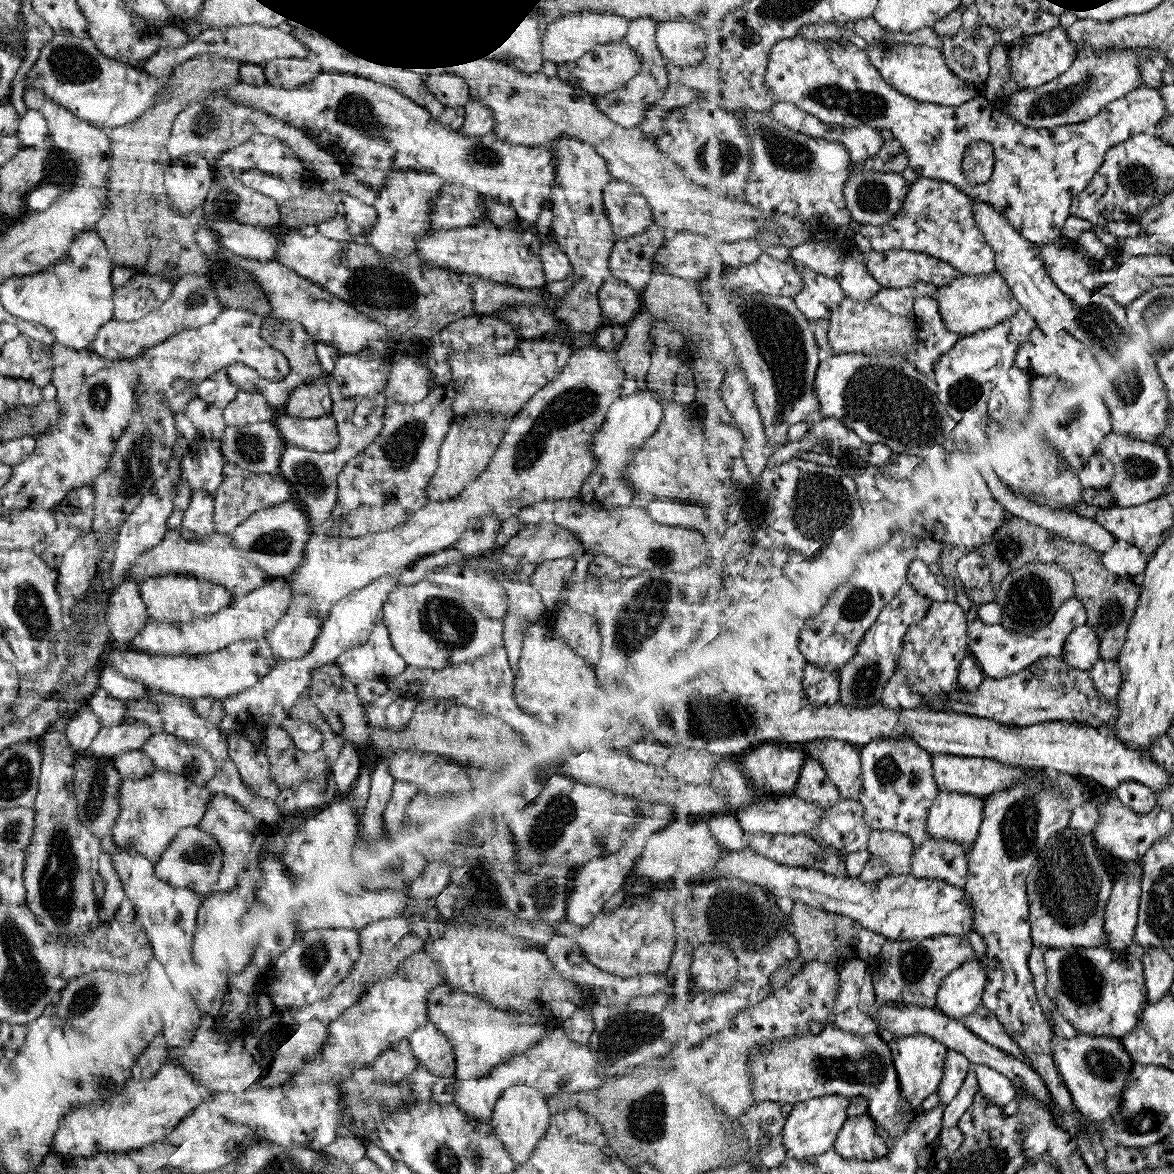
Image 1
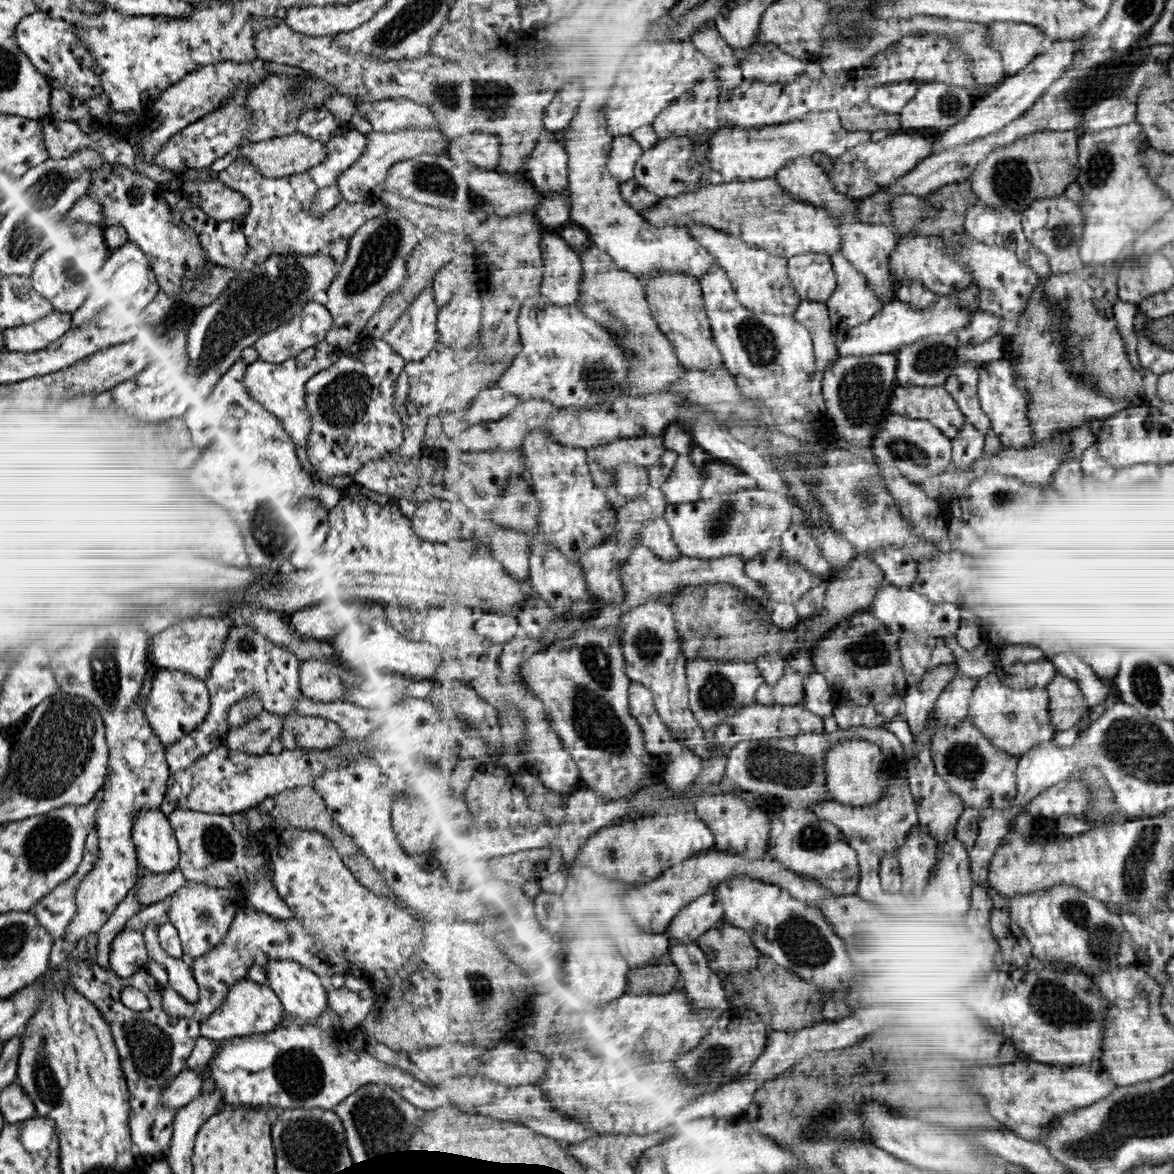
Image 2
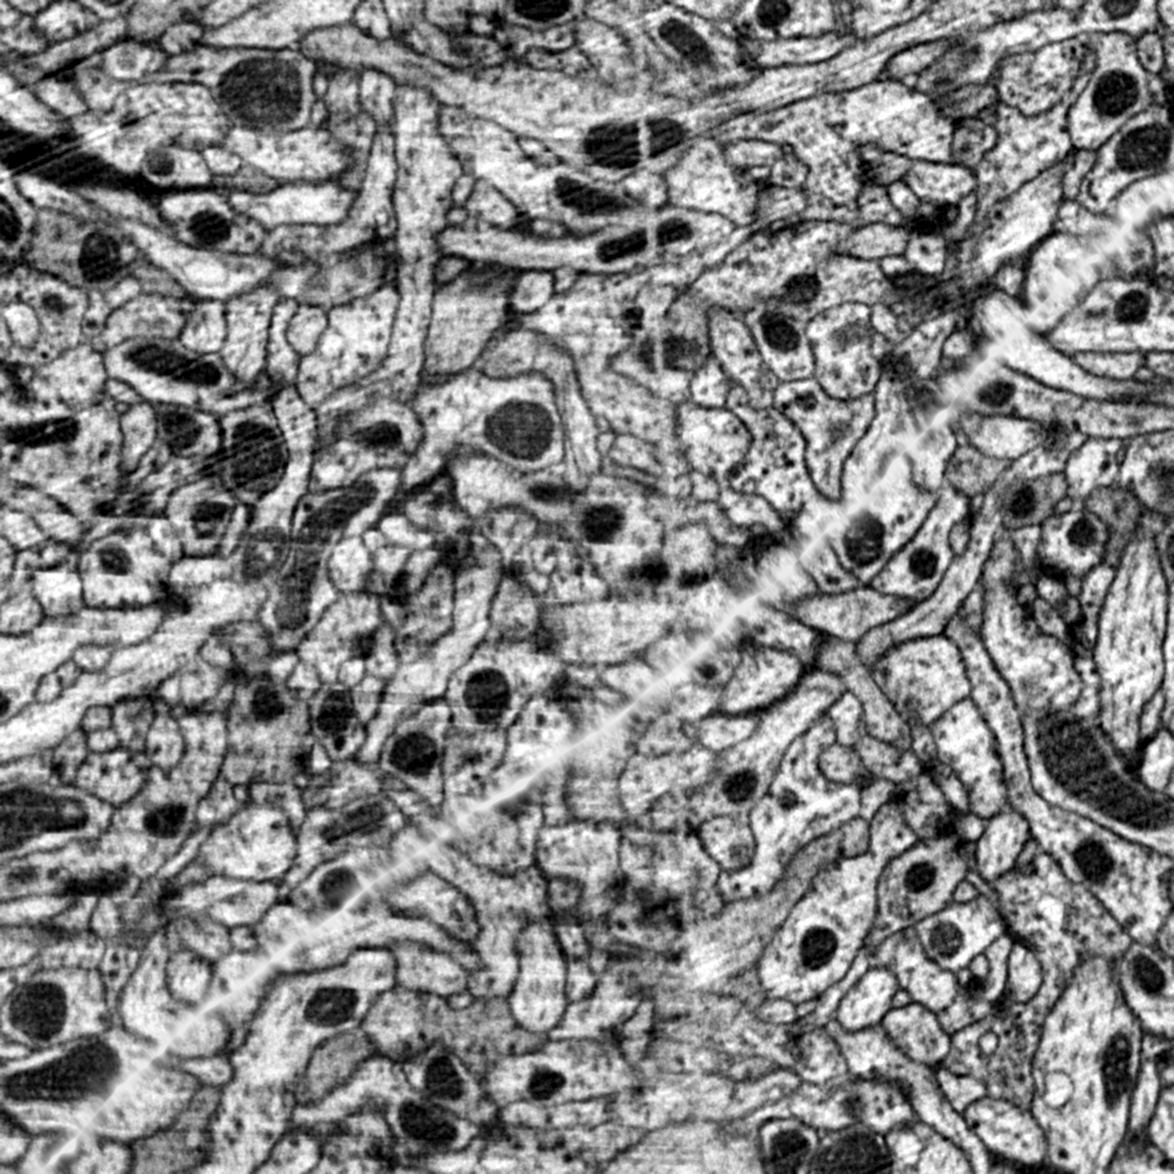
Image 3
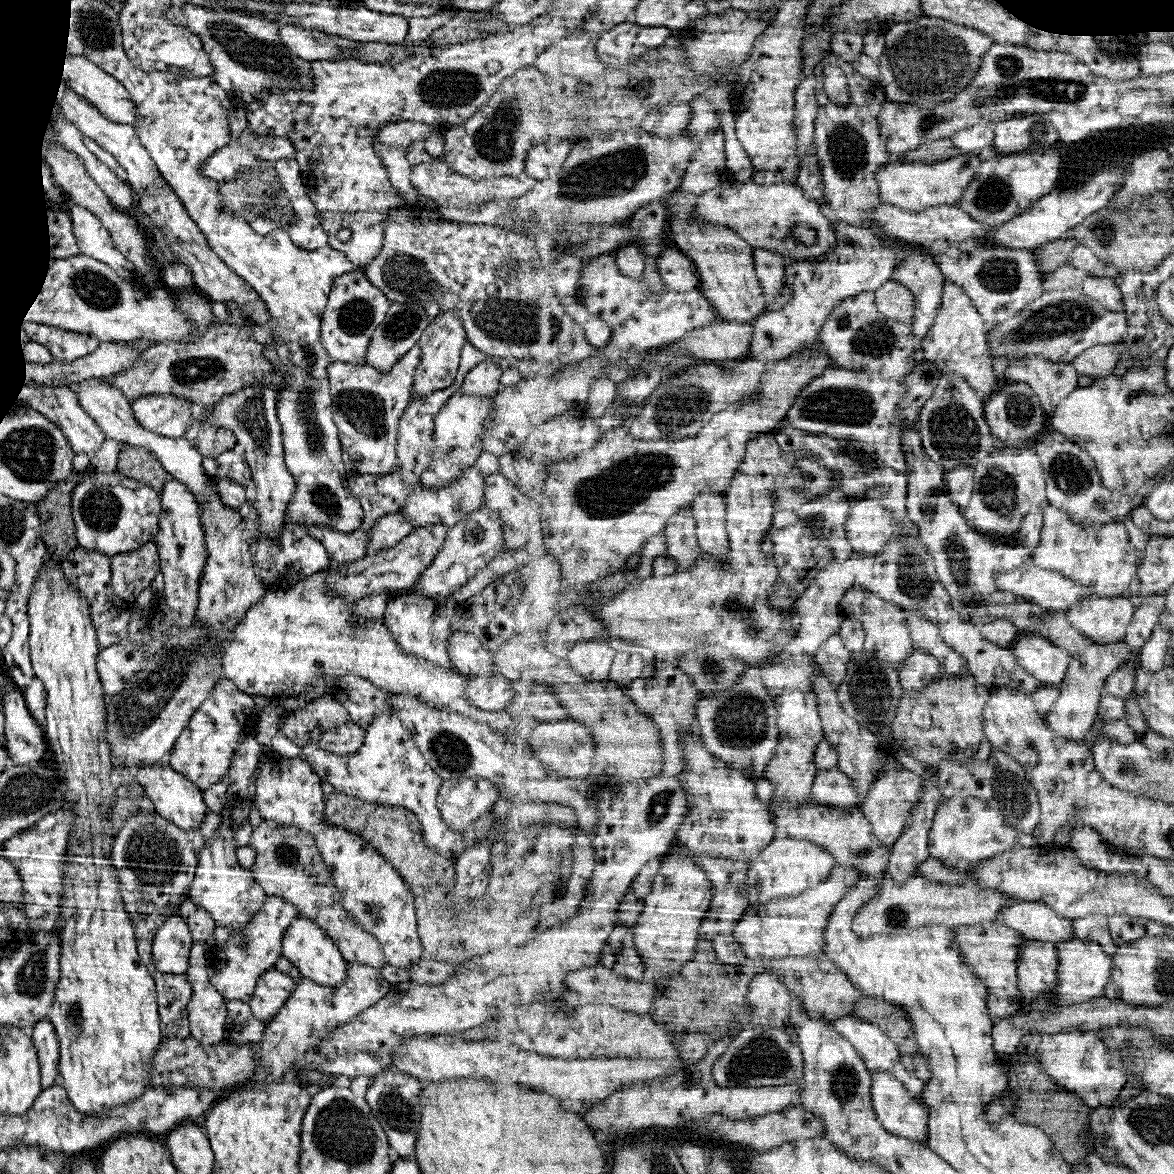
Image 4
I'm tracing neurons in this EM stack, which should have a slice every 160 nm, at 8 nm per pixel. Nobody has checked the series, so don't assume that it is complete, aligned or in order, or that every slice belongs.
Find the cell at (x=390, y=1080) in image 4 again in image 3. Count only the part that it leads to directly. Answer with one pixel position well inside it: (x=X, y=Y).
(x=788, y=1146)

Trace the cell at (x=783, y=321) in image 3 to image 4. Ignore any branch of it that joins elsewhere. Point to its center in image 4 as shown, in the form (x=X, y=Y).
(x=404, y=324)

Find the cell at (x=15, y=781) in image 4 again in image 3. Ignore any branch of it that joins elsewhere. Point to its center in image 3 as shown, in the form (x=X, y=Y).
(x=1071, y=763)

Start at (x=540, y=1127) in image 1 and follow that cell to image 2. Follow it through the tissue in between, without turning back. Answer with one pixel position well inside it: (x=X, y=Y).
(x=596, y=967)

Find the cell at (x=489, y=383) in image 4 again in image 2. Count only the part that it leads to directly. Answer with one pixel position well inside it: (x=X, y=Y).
(x=413, y=336)

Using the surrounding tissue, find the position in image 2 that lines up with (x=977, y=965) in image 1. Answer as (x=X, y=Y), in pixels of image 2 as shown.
(x=157, y=836)

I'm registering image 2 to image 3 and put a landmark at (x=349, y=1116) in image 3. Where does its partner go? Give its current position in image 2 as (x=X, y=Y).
(x=787, y=1052)

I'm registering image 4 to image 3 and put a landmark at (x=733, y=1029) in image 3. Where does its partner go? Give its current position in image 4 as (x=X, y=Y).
(x=469, y=998)

